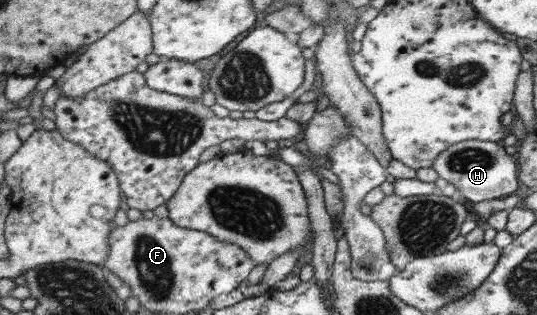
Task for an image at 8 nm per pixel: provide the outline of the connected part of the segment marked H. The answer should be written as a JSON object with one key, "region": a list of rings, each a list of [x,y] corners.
{"region":[[[464,141],[451,146],[443,152],[433,167],[442,179],[452,184],[464,196],[465,200],[473,203],[500,200],[500,196],[512,195],[518,188],[516,180],[516,164],[512,156],[508,156],[496,142]]]}

